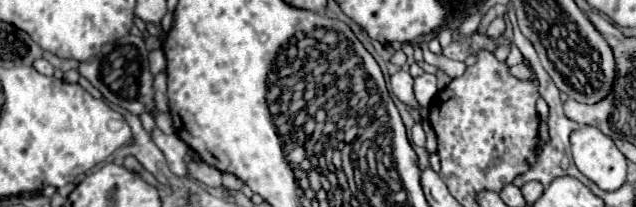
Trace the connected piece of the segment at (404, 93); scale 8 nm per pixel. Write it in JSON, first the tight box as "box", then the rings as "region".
{"box":[391,71,429,119],"region":[[[397,71],[395,75],[391,75],[391,89],[393,89],[395,97],[397,97],[401,103],[405,103],[405,105],[413,107],[415,111],[419,111],[421,119],[427,119],[429,109],[427,109],[427,107],[421,107],[421,105],[417,103],[415,95],[413,95],[413,77],[411,77],[407,71]]]}

